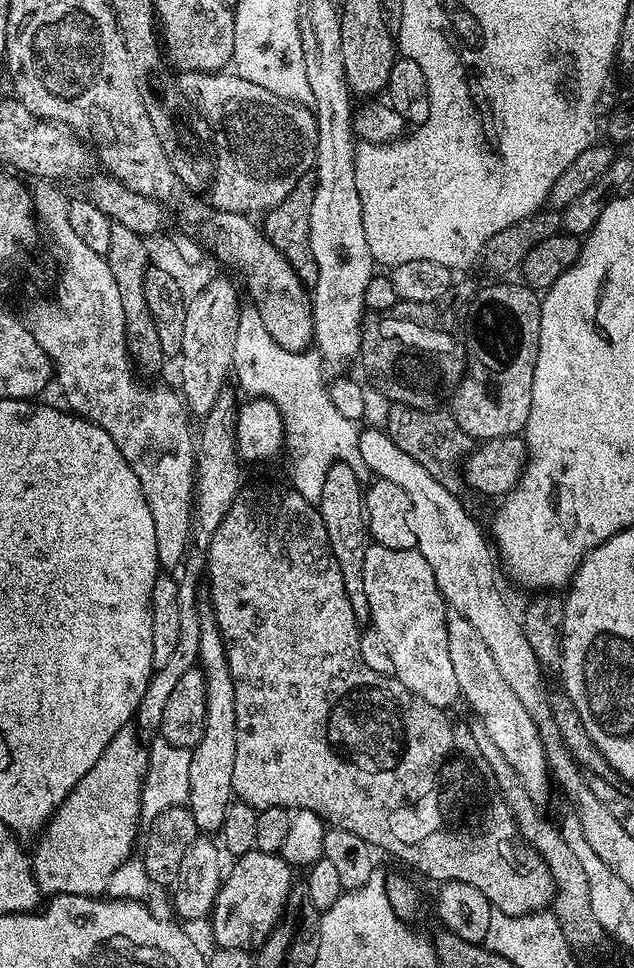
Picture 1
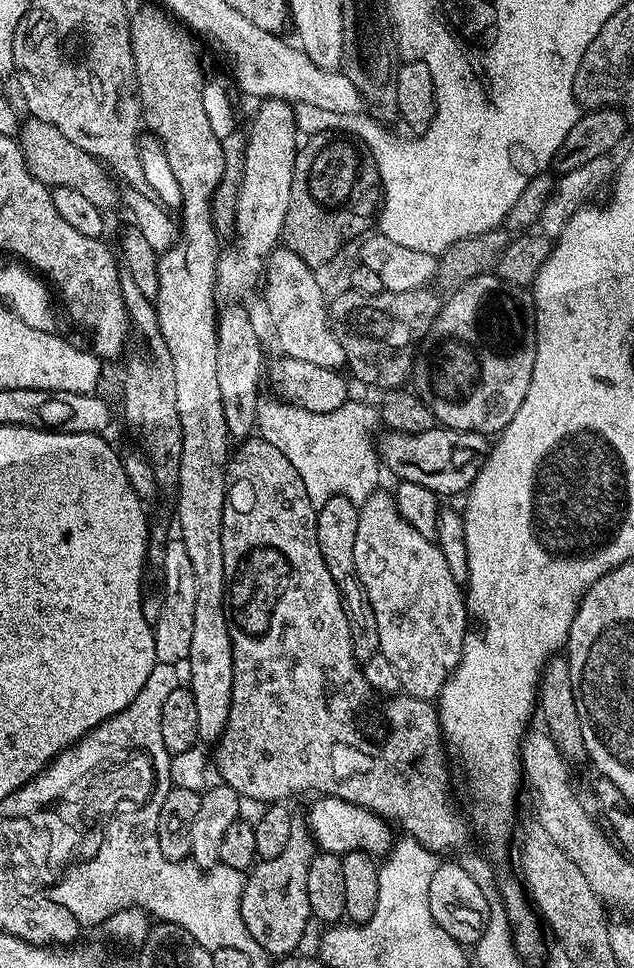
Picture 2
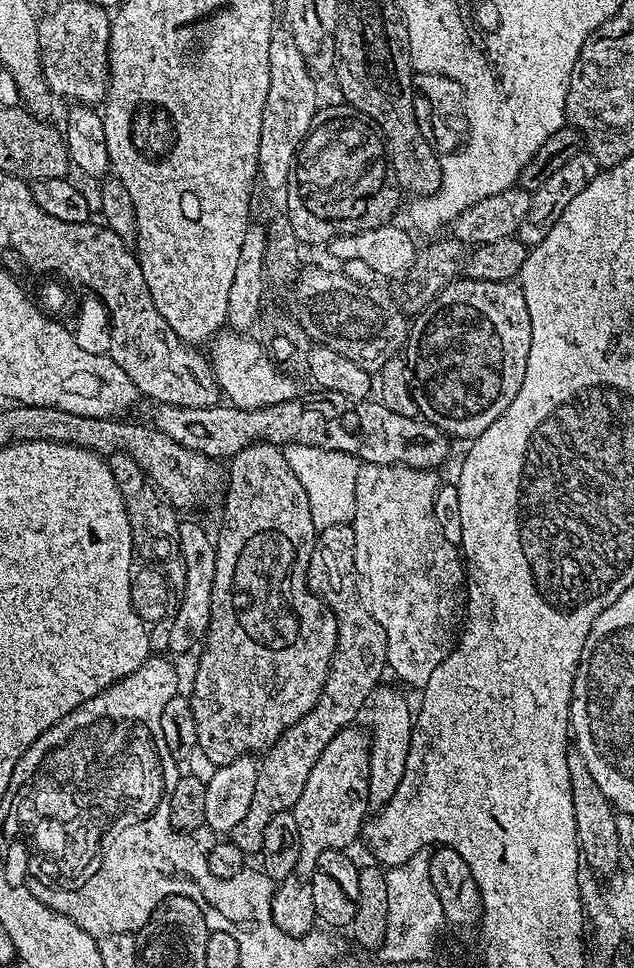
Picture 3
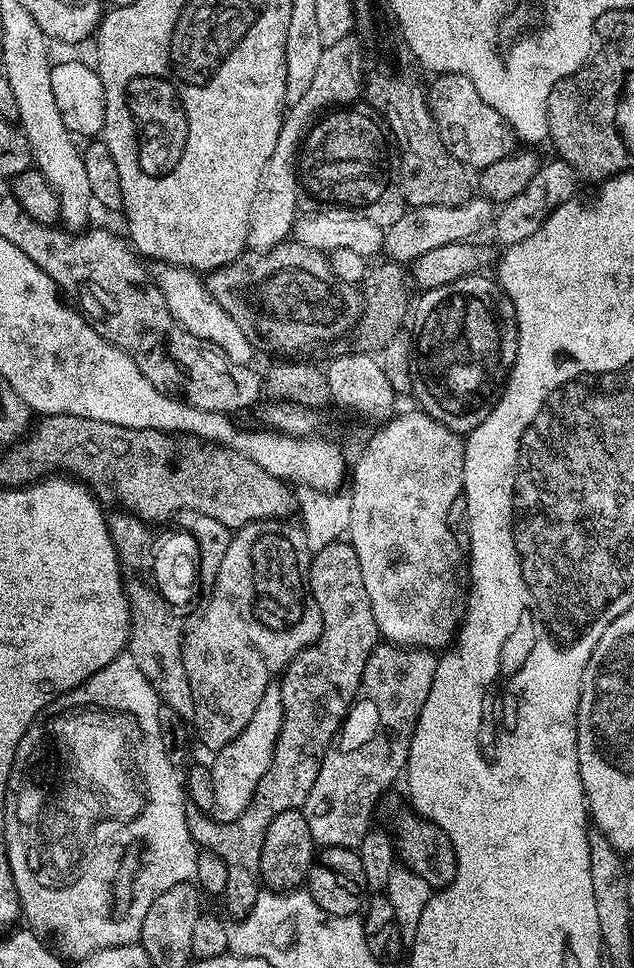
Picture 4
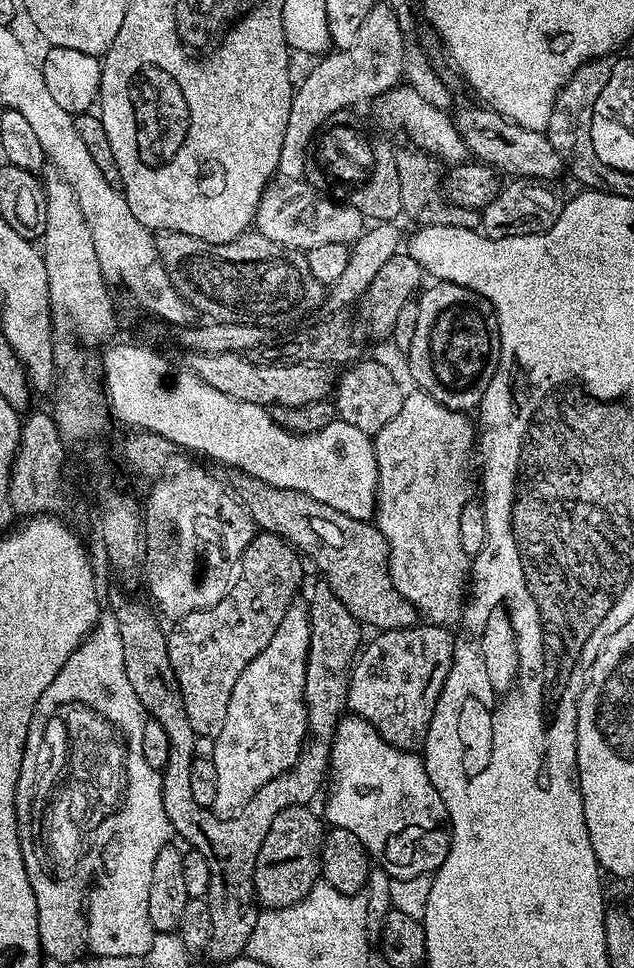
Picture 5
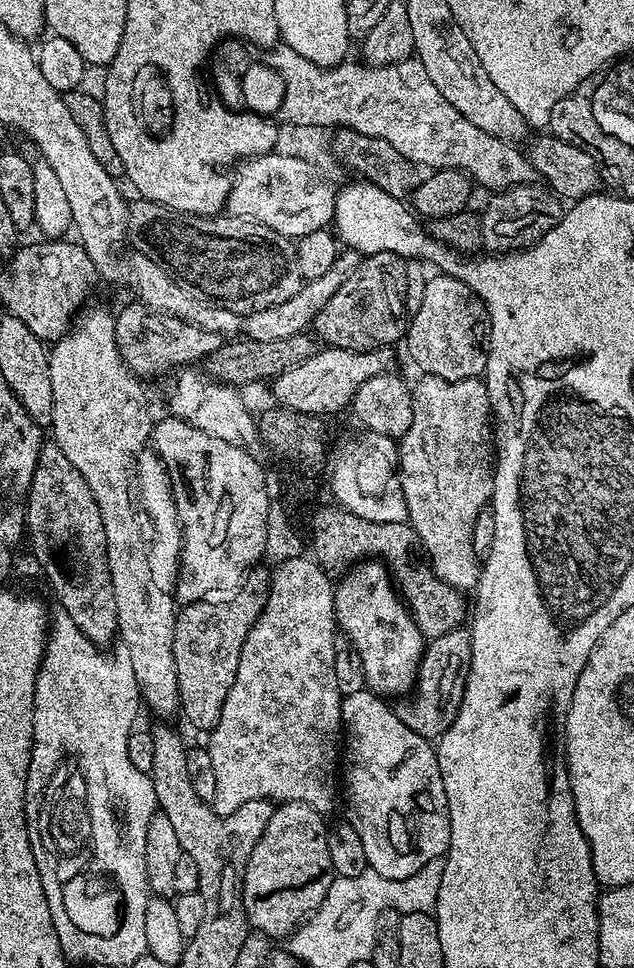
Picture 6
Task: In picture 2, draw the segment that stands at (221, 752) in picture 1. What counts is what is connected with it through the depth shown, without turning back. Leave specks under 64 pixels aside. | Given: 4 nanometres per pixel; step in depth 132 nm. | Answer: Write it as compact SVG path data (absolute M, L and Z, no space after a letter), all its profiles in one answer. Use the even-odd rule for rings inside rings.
M158 6L133 11L130 16L133 62L136 67L136 89L139 92L143 123L160 139L168 168L180 183L180 216L178 212L178 239L159 257L158 294L155 298L158 326L166 338L166 350L174 362L174 390L178 394L178 418L182 426L182 458L178 466L176 495L176 524L180 527L178 538L186 546L194 578L194 630L190 641L190 654L186 661L186 684L194 694L198 709L199 743L215 745L226 730L232 709L234 690L234 654L228 629L228 609L224 603L226 574L222 562L222 514L228 485L230 437L226 414L222 414L222 393L218 390L218 297L216 295L216 258L222 251L221 241L212 224L212 195L223 174L222 146L215 137L204 109L204 72L200 69L200 52L196 49L197 37L181 26L167 11Z

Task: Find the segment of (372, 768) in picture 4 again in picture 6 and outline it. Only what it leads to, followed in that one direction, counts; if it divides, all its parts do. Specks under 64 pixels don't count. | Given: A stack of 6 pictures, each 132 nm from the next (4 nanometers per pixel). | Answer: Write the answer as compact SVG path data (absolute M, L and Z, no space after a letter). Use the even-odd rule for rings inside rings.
M463 627L431 637L427 641L424 656L420 659L420 675L416 678L416 687L407 699L395 705L402 722L406 722L414 734L438 738L448 729L468 681L471 653L472 637Z

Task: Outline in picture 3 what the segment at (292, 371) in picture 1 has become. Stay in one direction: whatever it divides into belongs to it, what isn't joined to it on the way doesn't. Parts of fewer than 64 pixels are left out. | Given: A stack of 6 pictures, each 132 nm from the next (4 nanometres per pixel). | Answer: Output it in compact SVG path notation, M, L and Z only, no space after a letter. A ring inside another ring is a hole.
M309 444L287 445L284 448L284 457L286 462L290 462L290 470L298 474L298 482L302 482L302 490L306 490L306 498L310 498L310 514L314 518L314 526L317 530L351 521L361 461L354 459L350 454L322 450L318 446Z

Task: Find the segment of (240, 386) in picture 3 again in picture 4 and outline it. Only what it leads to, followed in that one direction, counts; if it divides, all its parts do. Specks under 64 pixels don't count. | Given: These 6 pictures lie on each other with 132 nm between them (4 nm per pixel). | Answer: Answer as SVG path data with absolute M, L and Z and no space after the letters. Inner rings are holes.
M157 263L155 268L154 279L158 290L162 290L162 298L166 298L170 314L174 314L174 318L182 327L190 330L190 334L219 348L233 364L253 363L254 349L251 342L246 338L246 334L242 334L238 322L234 322L234 318L230 318L230 314L226 314L226 310L218 306L218 302L210 294L207 283L197 273L188 268L178 268L175 264Z

